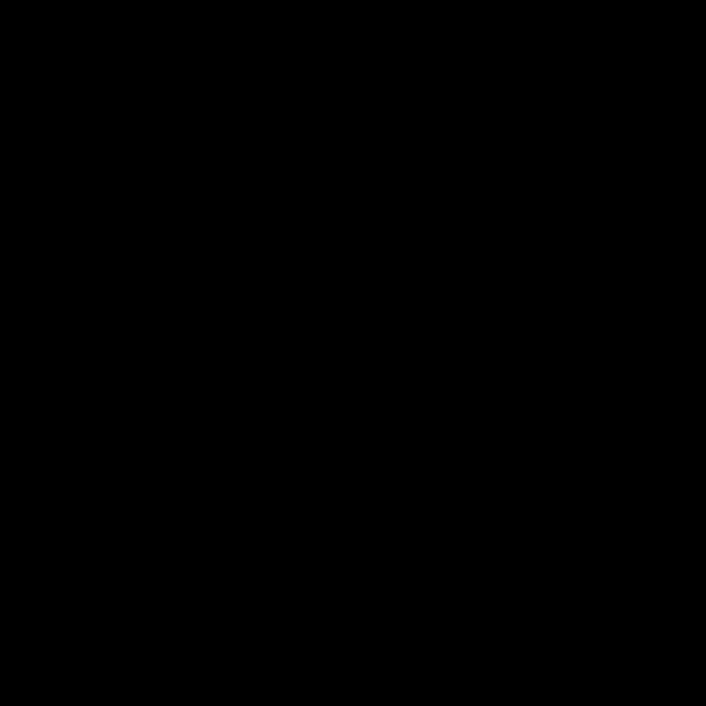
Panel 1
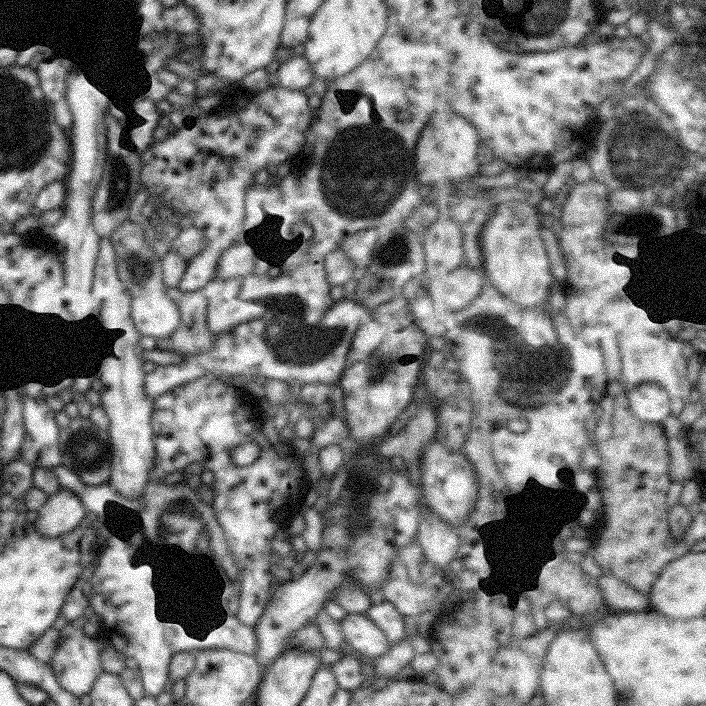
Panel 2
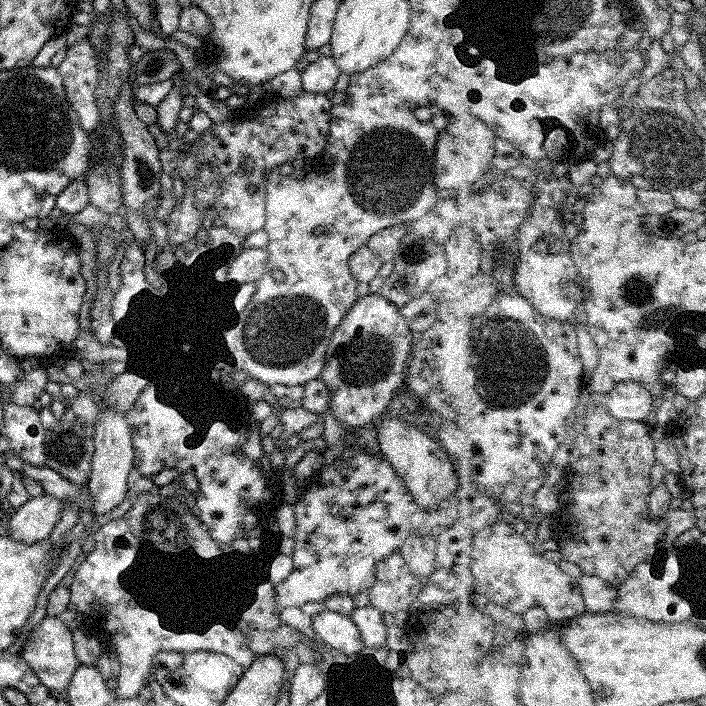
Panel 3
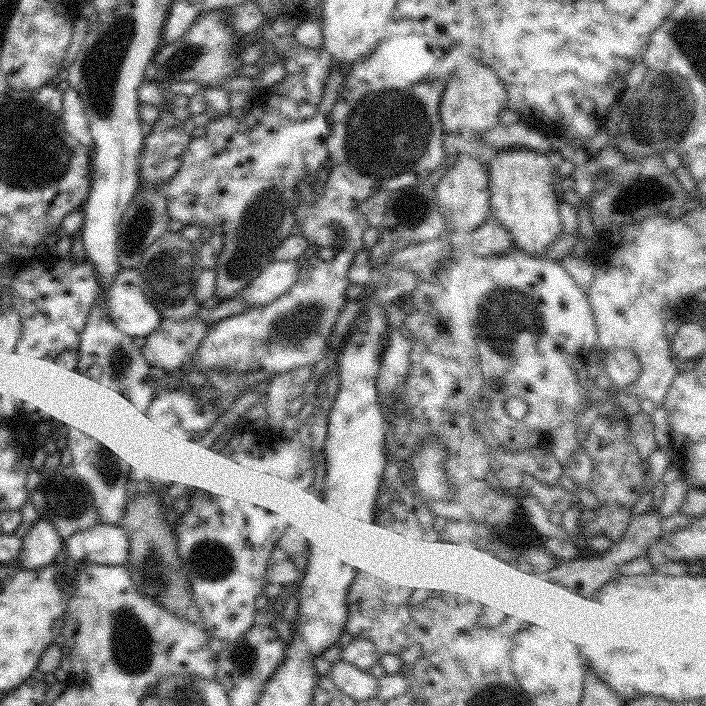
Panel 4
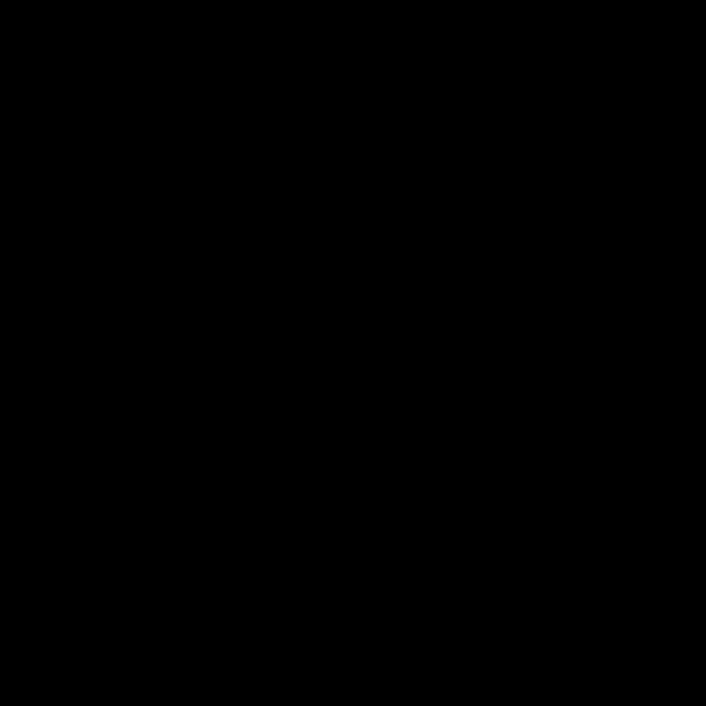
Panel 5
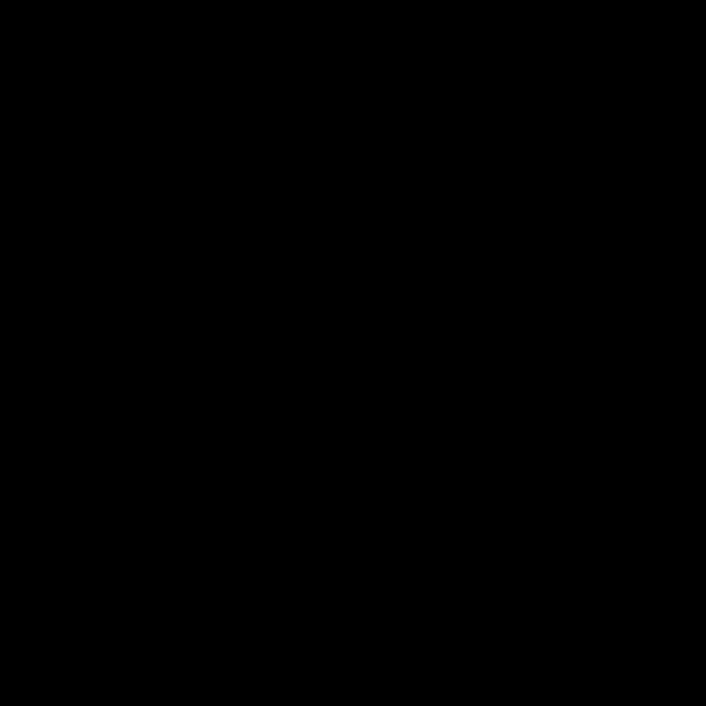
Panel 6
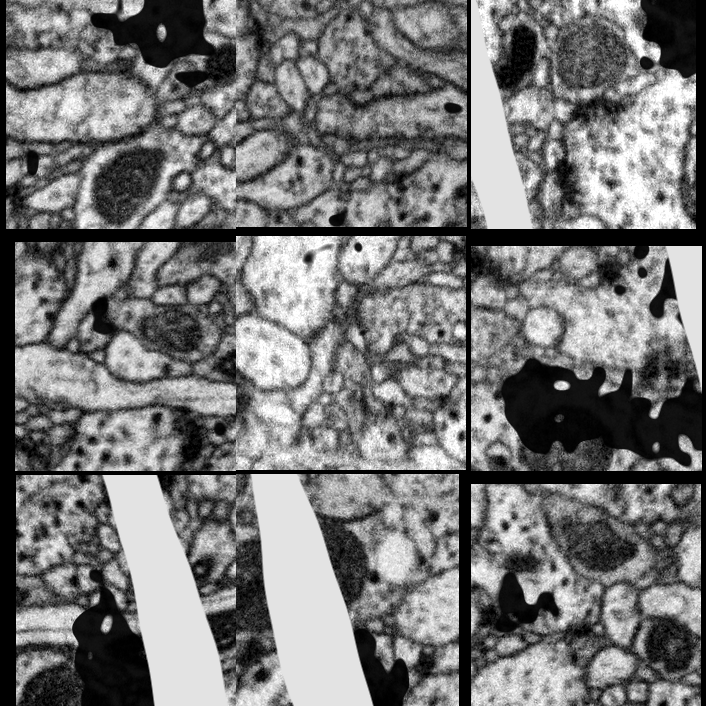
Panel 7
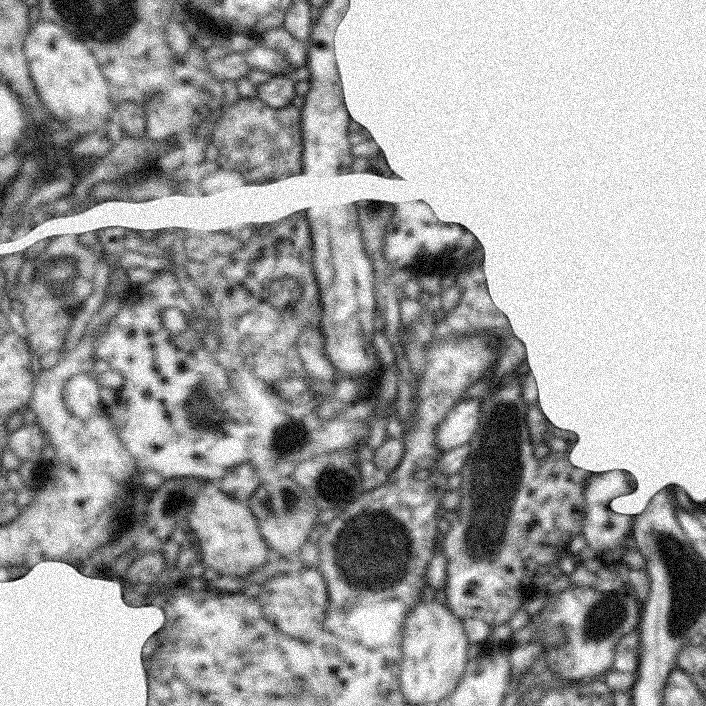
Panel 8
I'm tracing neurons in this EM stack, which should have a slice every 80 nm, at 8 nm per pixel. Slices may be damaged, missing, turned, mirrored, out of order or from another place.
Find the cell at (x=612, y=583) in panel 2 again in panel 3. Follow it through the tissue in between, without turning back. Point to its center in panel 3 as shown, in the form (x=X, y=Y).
(x=599, y=597)

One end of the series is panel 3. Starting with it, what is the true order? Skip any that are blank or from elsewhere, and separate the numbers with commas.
3, 2, 7, 4, 8

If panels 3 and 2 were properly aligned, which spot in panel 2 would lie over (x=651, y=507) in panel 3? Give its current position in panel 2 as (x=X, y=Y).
(x=672, y=508)

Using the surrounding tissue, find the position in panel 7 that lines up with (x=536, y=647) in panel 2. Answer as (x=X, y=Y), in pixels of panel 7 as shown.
(x=291, y=400)

